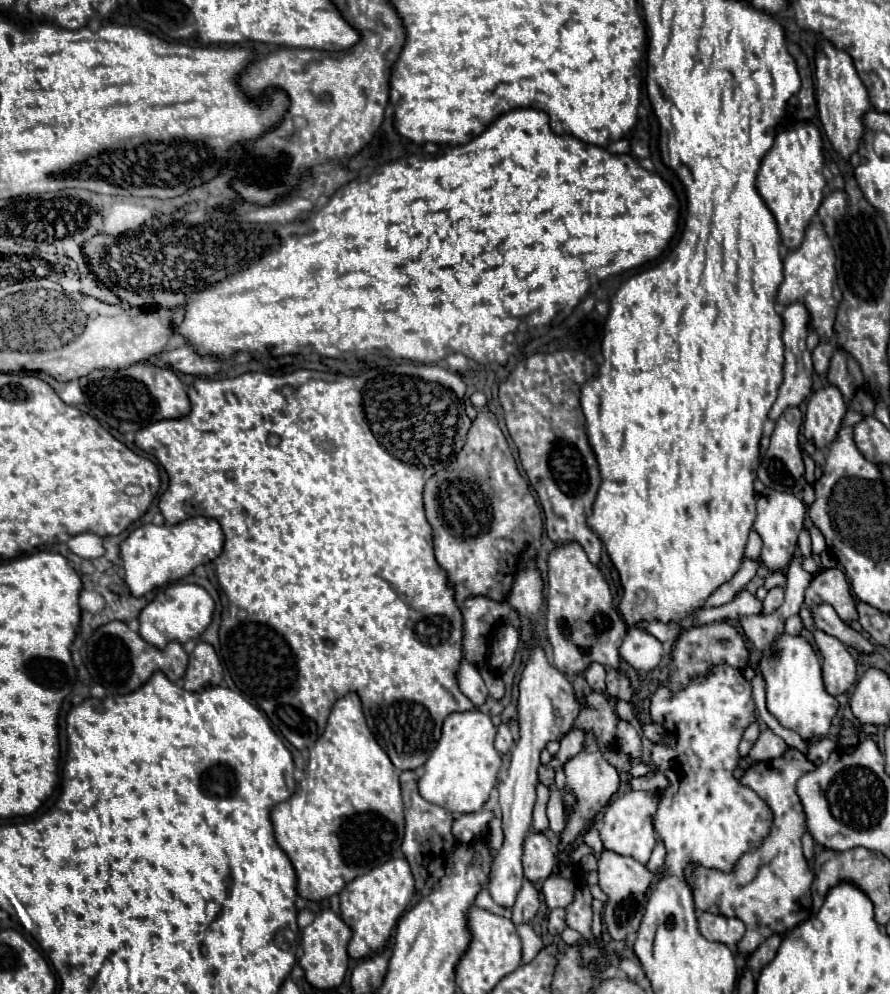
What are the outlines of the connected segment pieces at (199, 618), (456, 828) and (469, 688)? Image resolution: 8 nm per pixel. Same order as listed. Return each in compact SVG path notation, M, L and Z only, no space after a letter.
M172 584L160 592L142 612L140 612L140 636L156 646L158 650L166 648L168 642L186 644L188 640L198 640L200 634L208 628L214 614L212 596L196 584Z
M484 810L484 812L472 812L472 814L460 814L456 820L454 820L454 826L452 826L452 834L456 836L458 842L472 842L476 840L478 836L482 836L486 832L486 826L488 822L494 818L494 812L492 810Z
M462 660L462 666L458 670L458 684L462 694L468 696L474 706L482 706L486 702L488 690L484 686L484 680L472 664L466 664L466 660Z

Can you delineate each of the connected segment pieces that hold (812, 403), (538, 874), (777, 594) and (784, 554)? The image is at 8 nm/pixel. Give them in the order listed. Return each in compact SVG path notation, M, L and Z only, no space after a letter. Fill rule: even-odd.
M826 386L814 392L808 400L804 436L816 448L828 448L842 426L842 416L846 414L844 396L836 386Z
M530 832L524 842L524 876L530 882L548 878L556 868L556 854L552 842L542 832Z
M776 586L776 588L768 590L768 596L766 596L766 600L764 600L764 614L774 612L782 602L784 602L784 588Z
M766 488L756 501L756 522L754 530L760 534L764 546L762 546L762 560L770 570L782 570L794 556L796 552L796 542L798 534L804 526L804 504L798 500L794 494L788 492L778 492L772 488Z

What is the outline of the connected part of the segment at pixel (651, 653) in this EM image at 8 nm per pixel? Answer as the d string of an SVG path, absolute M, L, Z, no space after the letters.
M638 626L628 630L628 634L620 646L622 660L626 660L638 672L654 670L660 664L662 654L664 654L662 642Z

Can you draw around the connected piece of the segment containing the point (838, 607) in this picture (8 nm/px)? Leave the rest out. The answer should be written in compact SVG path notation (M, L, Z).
M840 568L822 570L806 590L806 606L828 602L844 622L858 618L856 602L850 592L850 584Z

